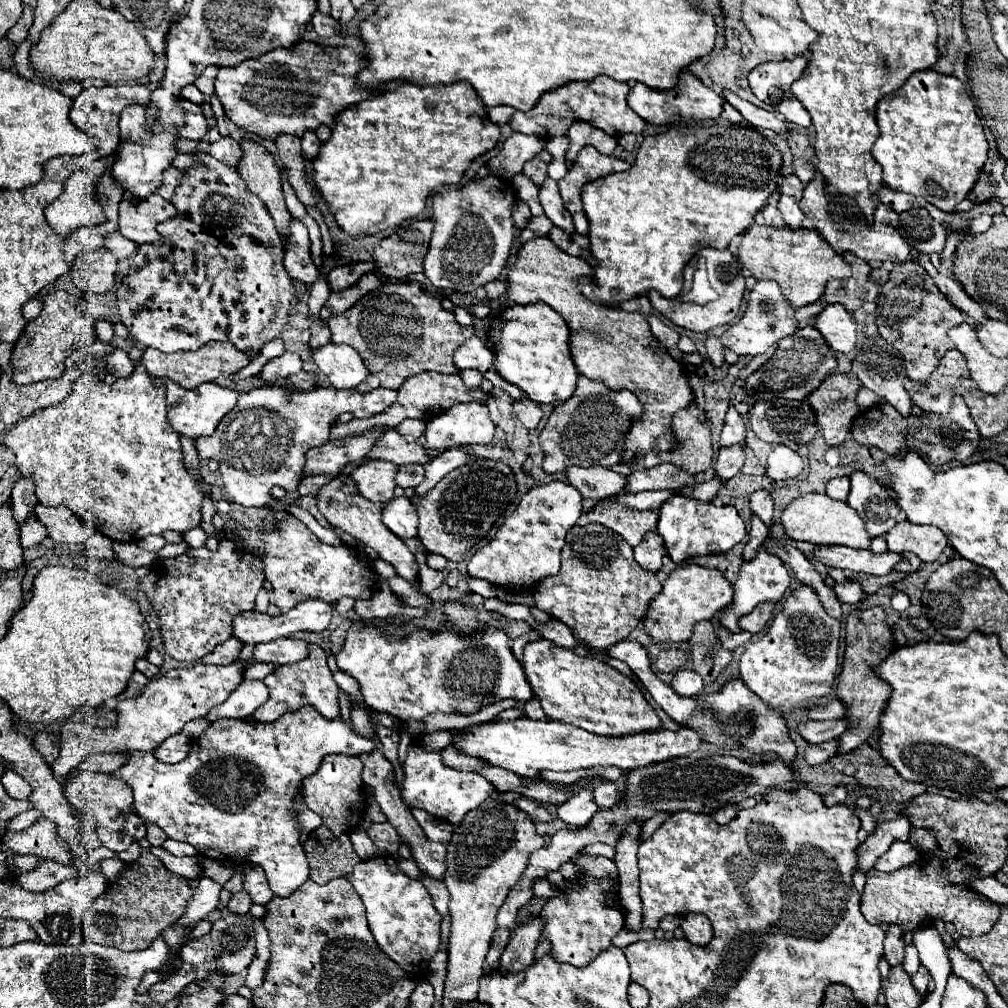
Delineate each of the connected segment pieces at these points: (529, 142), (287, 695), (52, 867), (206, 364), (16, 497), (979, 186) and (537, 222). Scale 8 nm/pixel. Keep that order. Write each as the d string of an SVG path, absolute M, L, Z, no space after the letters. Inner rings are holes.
M513 132L505 142L501 152L489 160L489 166L495 170L505 170L503 176L511 178L517 172L523 170L523 164L535 156L537 152L541 152L545 148L545 138L541 136L527 136L527 134L519 134Z
M309 644L309 656L305 660L289 666L279 666L263 682L269 688L269 700L253 714L257 722L275 722L279 716L287 712L297 712L305 706L315 706L317 712L329 720L341 716L339 688L333 682L331 668L327 666L327 654L319 644Z
M41 858L41 864L37 864L37 868L19 874L17 882L21 884L21 888L31 890L31 892L45 892L53 886L57 886L59 882L67 880L67 878L75 878L77 872L71 866L53 862L49 858Z
M207 342L205 346L201 346L193 352L177 352L177 354L163 354L163 352L157 352L155 348L145 348L141 362L147 368L147 372L155 378L171 378L173 382L177 382L183 388L197 388L201 382L213 382L217 378L217 374L239 372L241 368L245 368L251 362L251 356L249 356L249 352L237 350L229 342Z
M21 476L13 486L11 498L13 498L13 516L19 524L23 524L25 518L33 514L37 504L37 496L33 492L33 480L29 476Z
M981 170L981 172L979 172L979 178L977 178L975 186L973 186L973 192L975 192L973 204L975 204L975 206L981 206L981 204L985 204L985 202L993 200L993 196L991 196L991 194L993 194L995 190L997 190L997 182L995 182L993 174L989 174L989 172Z
M543 214L543 216L533 216L527 226L521 230L521 236L519 236L519 242L527 242L527 240L533 240L537 236L545 236L549 234L553 222Z

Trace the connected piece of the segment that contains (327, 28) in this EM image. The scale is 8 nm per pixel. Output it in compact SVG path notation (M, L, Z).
M319 10L313 14L311 24L313 24L315 32L317 32L321 38L329 38L329 36L339 34L339 22L333 20L329 14L323 14L323 12L319 12Z

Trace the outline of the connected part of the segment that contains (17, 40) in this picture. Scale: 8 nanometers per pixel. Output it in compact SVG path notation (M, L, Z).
M27 6L27 8L23 10L23 16L19 18L19 22L17 22L17 24L9 30L9 34L7 34L9 42L15 44L15 48L27 38L29 28L31 28L31 22L33 22L33 6Z

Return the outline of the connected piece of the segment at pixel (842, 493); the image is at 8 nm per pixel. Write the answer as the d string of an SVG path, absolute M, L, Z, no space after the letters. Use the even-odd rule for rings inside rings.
M843 476L843 478L833 478L829 480L827 484L827 494L835 500L847 500L849 496L849 476Z

